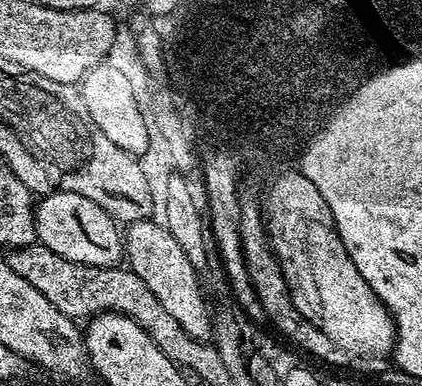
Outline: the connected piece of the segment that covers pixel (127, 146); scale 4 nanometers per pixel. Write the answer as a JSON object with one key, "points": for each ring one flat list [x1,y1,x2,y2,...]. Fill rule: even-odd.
{"points":[[105,62,99,68,92,69,80,81,78,87,91,117,98,122,99,129,122,150,134,157,143,157,148,144,150,148,150,120,146,112,140,109,141,101,130,86,129,80,125,79,125,75,116,70,110,62]]}

